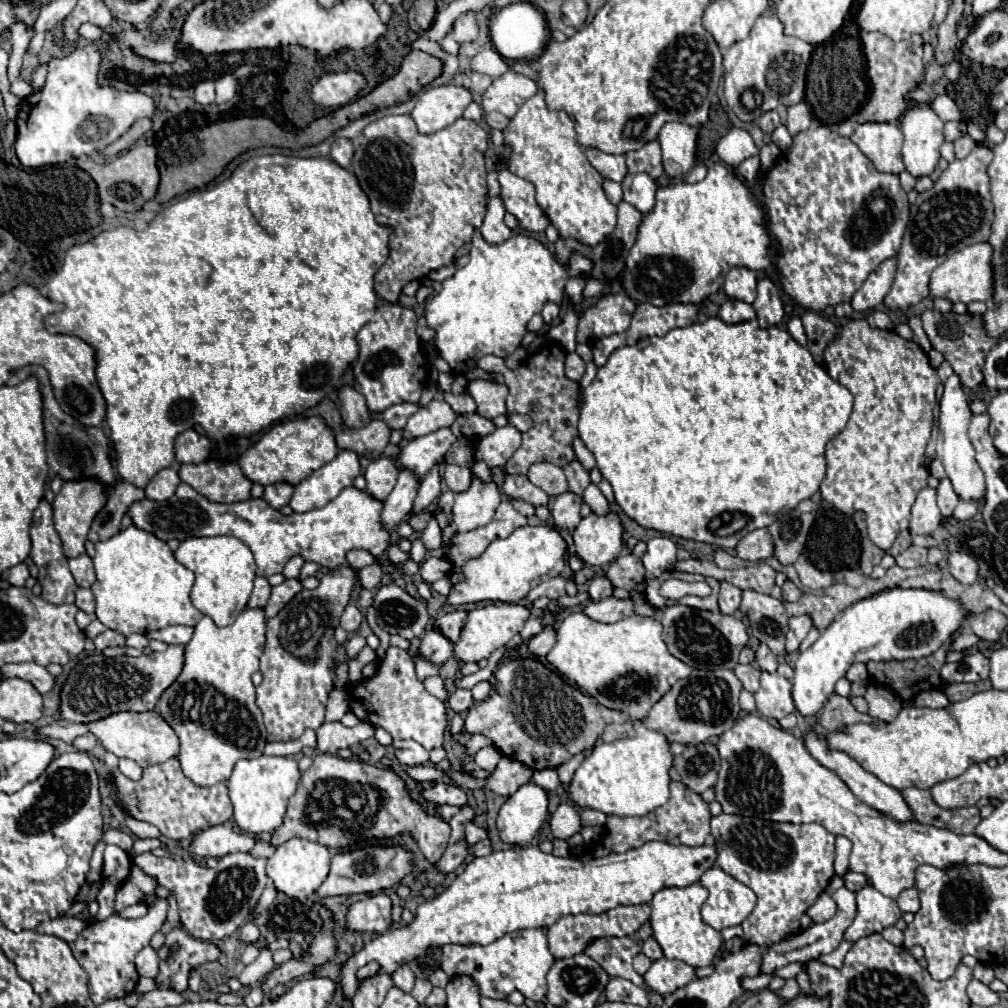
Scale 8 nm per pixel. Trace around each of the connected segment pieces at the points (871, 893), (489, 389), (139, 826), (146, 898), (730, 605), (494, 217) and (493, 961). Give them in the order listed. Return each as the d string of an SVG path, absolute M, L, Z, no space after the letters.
M873 886L861 888L857 894L857 914L853 924L845 930L845 940L857 942L863 936L881 932L887 926L893 926L901 910L893 898L883 896L879 890Z
M471 380L467 384L467 394L477 402L477 414L485 418L495 418L505 414L505 384L497 384L493 380Z
M127 816L127 826L131 828L131 832L137 836L137 838L159 838L159 830L147 822L139 822L139 820L133 820Z
M125 882L125 884L119 888L119 892L117 892L115 908L117 908L117 912L121 912L125 906L133 906L133 904L151 904L151 902L155 902L155 900L157 900L155 896L141 892L133 882Z
M721 582L721 594L719 594L719 608L723 614L733 614L741 604L741 590L733 584Z
M493 196L489 206L487 206L487 216L485 216L485 222L481 226L481 234L487 242L503 242L507 240L513 232L507 228L505 224L505 208L503 208L503 200L499 200L499 196Z
M545 928L533 930L517 930L513 934L505 934L503 938L479 946L479 944L447 944L441 948L441 968L449 976L467 974L471 976L481 990L481 996L487 998L507 998L513 990L519 990L525 998L541 1002L547 994L547 972L555 958L547 948L547 932Z

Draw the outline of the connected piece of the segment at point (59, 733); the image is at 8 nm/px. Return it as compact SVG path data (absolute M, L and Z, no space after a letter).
M159 710L151 712L115 712L103 720L95 720L86 724L58 722L47 725L37 730L41 737L61 739L67 743L72 743L75 738L93 732L101 744L105 746L107 752L113 752L119 758L131 758L137 764L151 766L151 764L161 764L167 762L169 758L175 758L179 754L179 738L175 736L175 730L163 720Z

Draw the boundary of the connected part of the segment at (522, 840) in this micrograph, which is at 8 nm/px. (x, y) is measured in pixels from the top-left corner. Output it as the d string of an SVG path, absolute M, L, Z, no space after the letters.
M535 782L507 798L497 816L497 830L507 844L529 844L547 818L547 792Z

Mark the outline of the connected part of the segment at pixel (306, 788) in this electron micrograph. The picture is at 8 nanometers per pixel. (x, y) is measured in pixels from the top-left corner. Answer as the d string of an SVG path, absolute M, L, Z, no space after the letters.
M317 754L311 768L303 772L295 796L289 800L283 824L275 830L271 842L275 846L289 838L315 840L329 848L347 848L359 838L393 838L393 834L409 832L415 836L423 856L437 864L449 844L449 824L437 816L429 816L409 798L403 780L389 768L377 768L361 760L343 760L333 754Z

